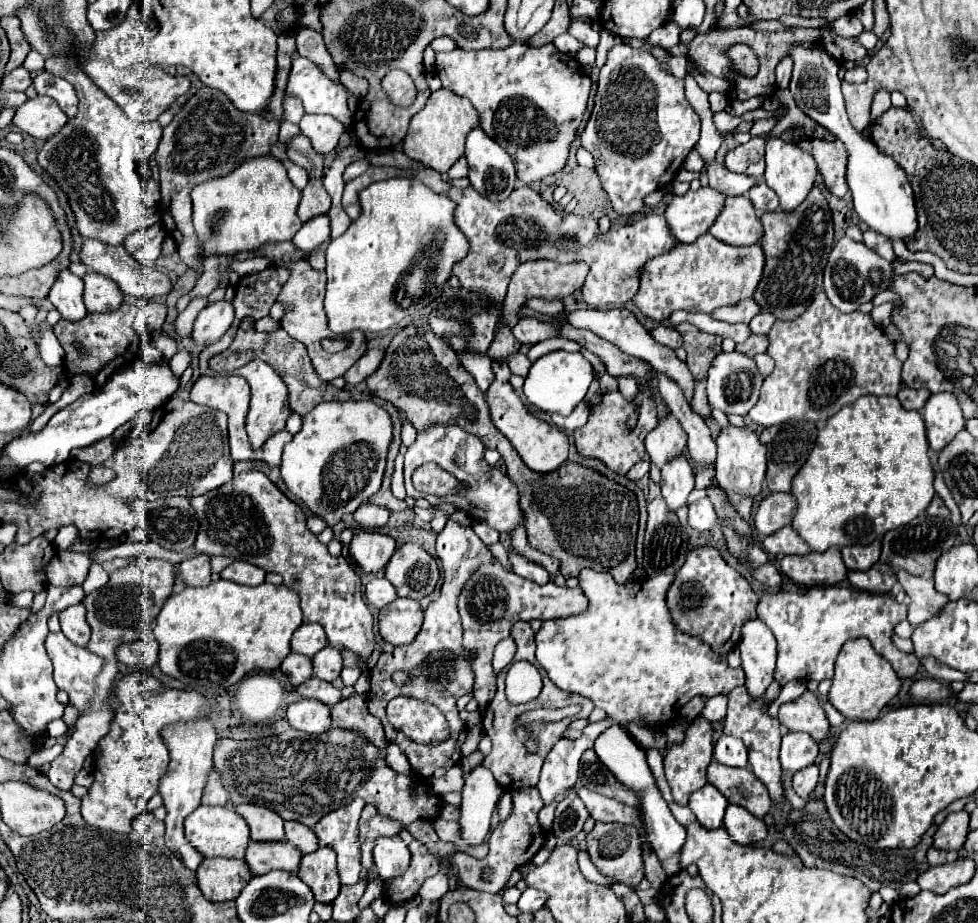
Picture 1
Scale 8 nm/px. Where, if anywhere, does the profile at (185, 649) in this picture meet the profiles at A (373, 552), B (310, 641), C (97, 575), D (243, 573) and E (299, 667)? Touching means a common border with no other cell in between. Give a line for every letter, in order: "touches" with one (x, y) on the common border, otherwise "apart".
A: apart
B: touches (291, 637)
C: apart
D: touches (240, 583)
E: touches (284, 659)

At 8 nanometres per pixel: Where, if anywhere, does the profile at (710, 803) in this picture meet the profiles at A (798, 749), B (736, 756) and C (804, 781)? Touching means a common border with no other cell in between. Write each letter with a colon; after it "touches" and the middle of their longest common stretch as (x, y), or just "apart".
A: apart
B: apart
C: apart

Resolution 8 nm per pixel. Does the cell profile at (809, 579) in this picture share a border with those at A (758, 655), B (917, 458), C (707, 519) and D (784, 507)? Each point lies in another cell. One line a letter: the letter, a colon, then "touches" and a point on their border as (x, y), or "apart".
A: apart
B: touches (825, 550)
C: apart
D: apart

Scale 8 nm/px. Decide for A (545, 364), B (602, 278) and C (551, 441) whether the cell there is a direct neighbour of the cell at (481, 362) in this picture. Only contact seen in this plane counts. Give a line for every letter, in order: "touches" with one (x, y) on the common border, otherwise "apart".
A: apart
B: touches (473, 352)
C: touches (493, 377)

